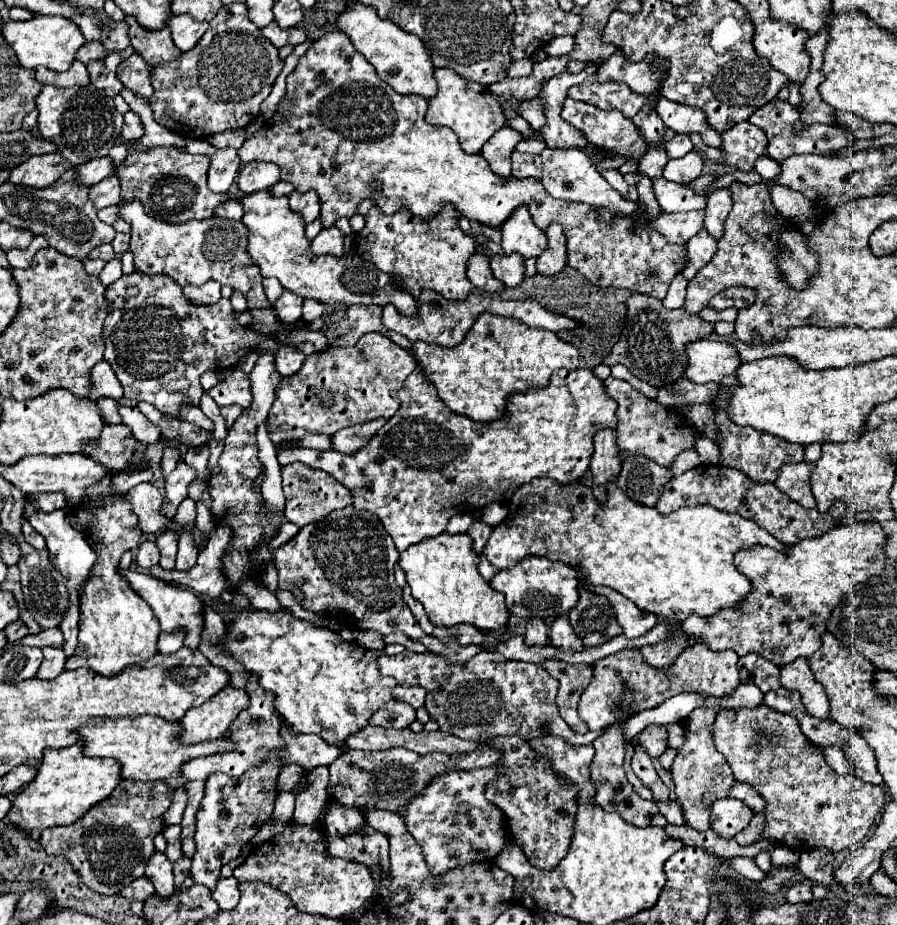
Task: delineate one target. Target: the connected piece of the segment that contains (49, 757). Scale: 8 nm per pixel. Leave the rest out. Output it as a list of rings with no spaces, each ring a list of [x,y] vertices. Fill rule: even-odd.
[[[83,743],[65,749],[45,749],[35,779],[15,797],[9,809],[9,821],[23,831],[43,831],[75,823],[89,807],[109,797],[119,785],[119,763],[113,759],[89,759],[83,755]]]

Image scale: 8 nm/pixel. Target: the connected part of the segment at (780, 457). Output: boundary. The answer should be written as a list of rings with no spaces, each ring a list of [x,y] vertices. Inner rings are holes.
[[[715,411],[717,413],[717,425],[723,435],[723,443],[719,443],[721,449],[721,465],[733,467],[743,471],[747,477],[759,483],[775,481],[777,471],[785,463],[801,463],[803,461],[803,447],[797,447],[795,443],[785,443],[785,439],[777,439],[775,435],[767,435],[763,431],[757,431],[753,427],[741,427],[735,425],[725,411]]]

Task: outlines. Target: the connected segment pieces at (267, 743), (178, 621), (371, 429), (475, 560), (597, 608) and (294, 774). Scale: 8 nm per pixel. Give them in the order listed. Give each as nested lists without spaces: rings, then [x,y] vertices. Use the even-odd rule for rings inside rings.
[[[251,675],[249,679],[249,691],[247,691],[251,703],[245,711],[241,711],[235,721],[229,725],[227,737],[233,739],[233,743],[237,743],[237,751],[223,751],[221,755],[207,755],[201,759],[189,759],[189,763],[185,763],[185,767],[181,767],[181,777],[187,781],[193,779],[207,779],[209,775],[223,771],[231,777],[241,777],[249,767],[257,767],[269,751],[273,749],[281,749],[283,741],[279,737],[279,727],[281,727],[281,717],[277,715],[275,707],[273,707],[273,693],[261,689],[261,685],[257,683],[257,677]]]
[[[121,569],[119,573],[125,581],[129,581],[131,589],[153,609],[153,613],[157,615],[157,619],[161,623],[161,631],[173,631],[179,625],[185,627],[185,631],[187,631],[185,645],[191,647],[191,649],[197,649],[199,635],[201,635],[201,625],[203,625],[203,621],[201,621],[201,599],[199,599],[197,593],[181,589],[181,587],[173,587],[169,583],[161,583],[159,579],[153,579],[151,575],[137,573],[137,571],[131,571],[131,569]]]
[[[377,419],[377,421],[369,421],[369,423],[363,423],[363,425],[353,425],[353,427],[345,427],[341,431],[337,431],[333,437],[331,437],[331,447],[341,451],[341,453],[355,453],[357,447],[363,447],[371,435],[383,425],[385,421],[383,419]]]
[[[445,533],[435,539],[423,539],[413,547],[407,547],[399,555],[399,567],[407,575],[407,583],[413,597],[421,601],[429,619],[437,627],[453,627],[457,623],[469,623],[483,631],[489,631],[497,639],[505,631],[509,611],[505,607],[505,597],[489,587],[489,583],[479,575],[477,565],[481,561],[479,553],[473,551],[467,533]]]
[[[583,585],[579,587],[579,603],[569,611],[569,623],[585,647],[601,647],[605,641],[623,633],[609,599]]]
[[[288,764],[283,767],[277,780],[277,792],[289,792],[296,786],[302,776],[303,768],[298,764]]]

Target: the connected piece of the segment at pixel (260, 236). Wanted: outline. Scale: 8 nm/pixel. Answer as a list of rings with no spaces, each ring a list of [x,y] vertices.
[[[259,191],[253,195],[237,195],[243,205],[243,225],[249,229],[247,253],[261,269],[263,277],[277,277],[281,285],[301,297],[317,299],[327,305],[395,305],[403,315],[415,315],[415,299],[391,285],[391,275],[385,275],[373,263],[363,261],[357,255],[323,255],[313,257],[309,241],[305,237],[305,223],[289,209],[287,197],[275,197],[271,191]]]

